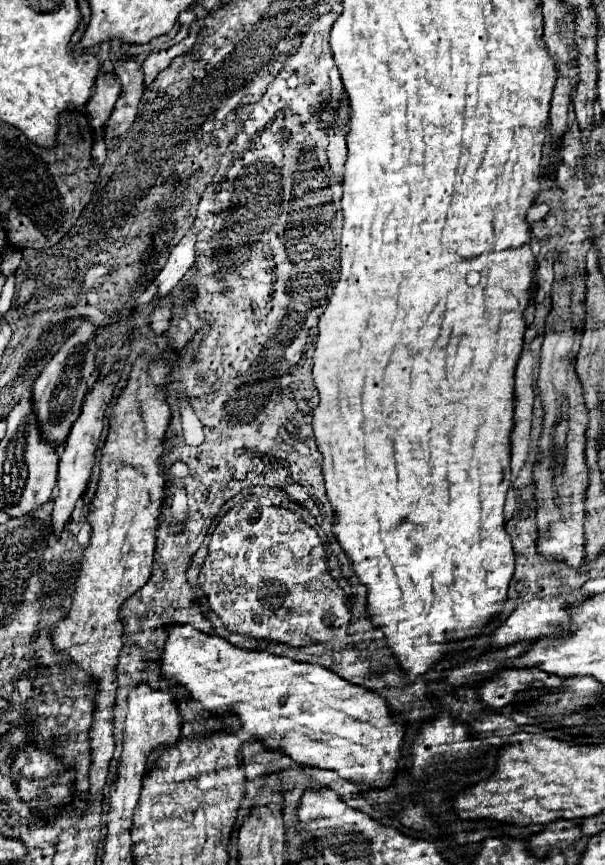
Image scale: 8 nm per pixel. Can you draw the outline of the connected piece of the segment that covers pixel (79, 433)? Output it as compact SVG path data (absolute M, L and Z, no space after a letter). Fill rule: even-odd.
M115 368L105 380L97 380L93 390L87 394L85 402L83 402L83 410L81 410L81 416L77 418L77 422L73 424L71 428L71 434L69 434L69 440L61 452L61 462L59 462L59 480L57 480L57 494L55 494L55 506L53 506L53 514L51 514L51 520L53 520L53 532L55 536L59 538L61 532L65 530L73 510L75 510L75 504L77 500L85 494L85 488L91 480L91 472L93 472L93 464L95 464L95 452L97 452L97 444L99 444L99 438L101 438L101 430L103 430L103 418L105 418L105 410L113 398L113 390L115 390L115 384L119 380L119 370Z

